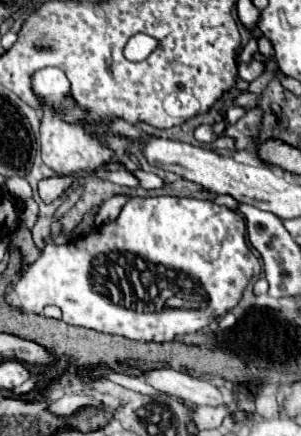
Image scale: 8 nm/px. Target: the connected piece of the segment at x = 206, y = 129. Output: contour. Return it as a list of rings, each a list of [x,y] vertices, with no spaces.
[[[224,121],[215,123],[214,125],[201,125],[194,131],[194,137],[197,141],[202,143],[212,143],[218,139],[221,133],[224,132],[226,124]]]

